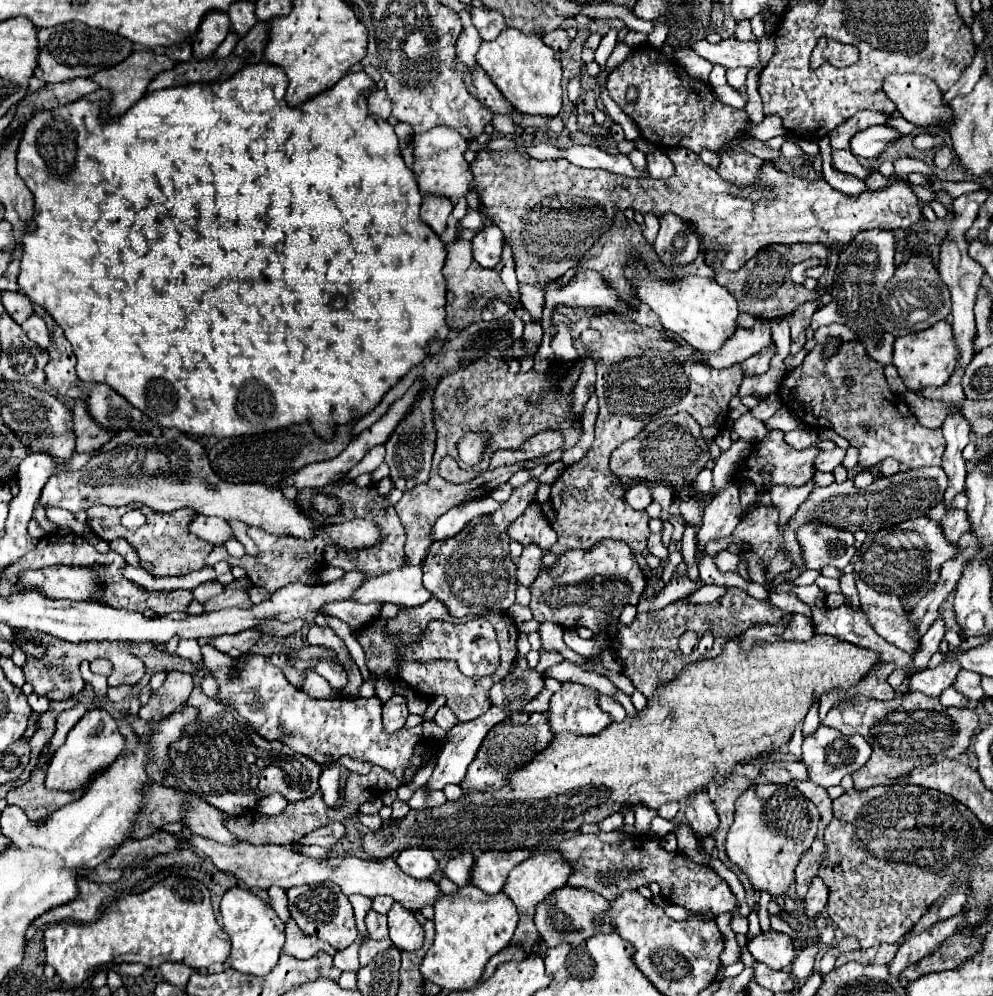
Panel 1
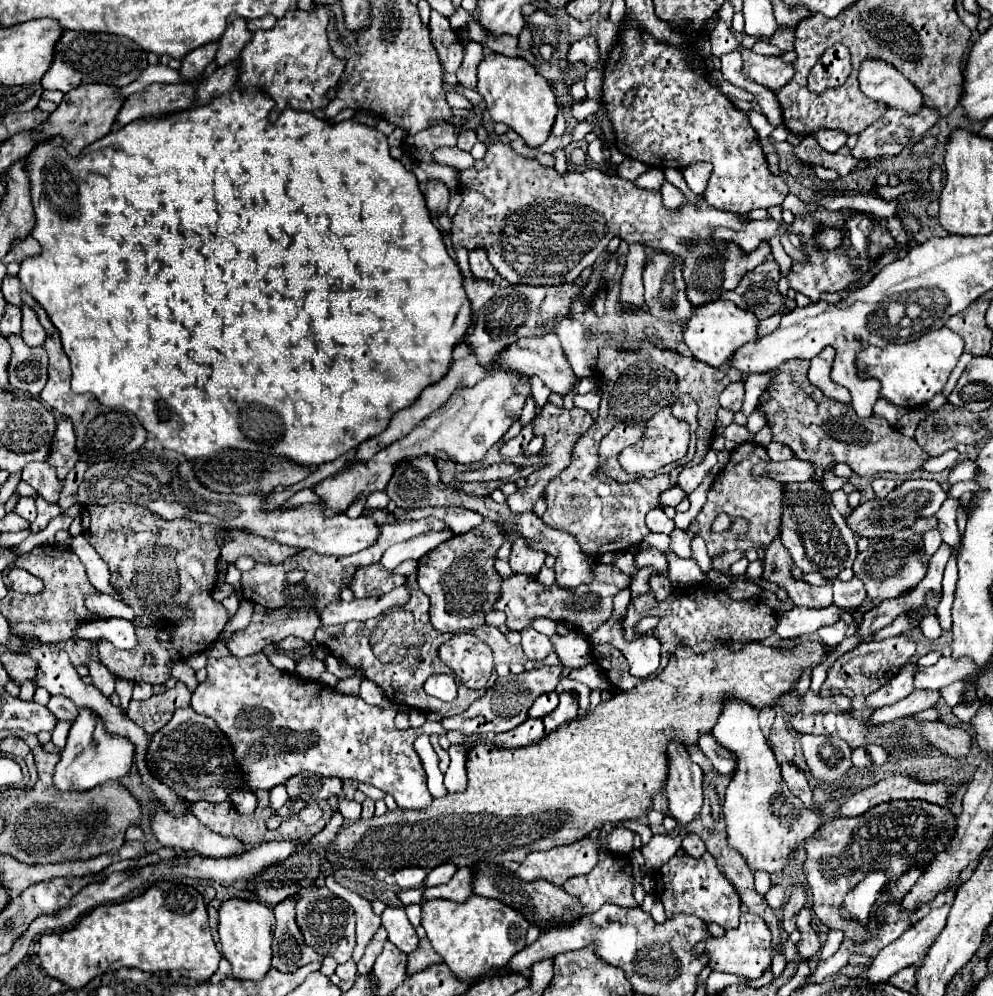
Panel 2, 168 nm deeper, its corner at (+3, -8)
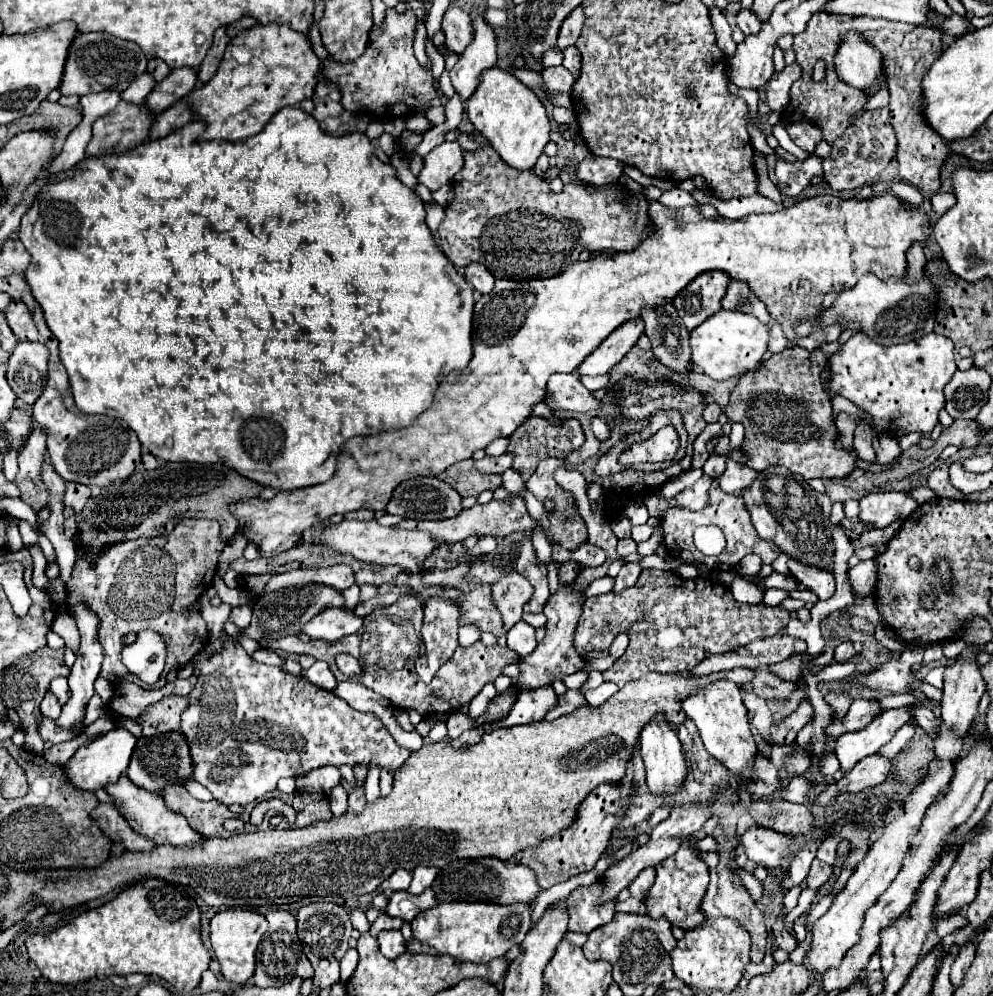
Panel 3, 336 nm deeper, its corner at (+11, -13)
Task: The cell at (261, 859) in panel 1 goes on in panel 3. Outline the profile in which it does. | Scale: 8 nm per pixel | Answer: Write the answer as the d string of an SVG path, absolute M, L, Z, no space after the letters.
M121 775L121 779L115 785L105 785L103 789L113 799L115 809L127 819L129 827L135 833L153 839L157 845L185 847L185 845L195 845L195 843L201 841L201 835L197 831L193 831L189 827L189 823L183 817L179 817L179 813L169 813L165 809L165 803L161 801L161 797L157 793L151 793L151 791L145 791L145 789L137 787L133 781L129 781L127 775Z

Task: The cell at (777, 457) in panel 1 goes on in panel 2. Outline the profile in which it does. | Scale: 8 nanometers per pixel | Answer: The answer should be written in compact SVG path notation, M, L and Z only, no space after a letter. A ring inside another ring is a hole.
M745 442L741 446L737 446L731 454L729 464L725 466L725 470L715 478L707 502L703 506L703 510L699 512L699 516L693 520L693 524L689 526L689 534L695 536L699 534L705 542L707 542L707 550L709 556L717 556L723 550L747 550L747 548L757 548L757 546L767 546L779 532L777 532L777 524L779 524L779 516L781 516L781 508L783 508L783 494L785 494L785 486L769 476L757 476L753 474L755 464L759 462L769 462L769 454L761 444L755 442ZM719 512L727 512L733 520L737 516L743 516L749 522L749 532L745 536L735 536L733 532L723 532L723 534L713 534L711 532L711 524L715 520L715 516Z

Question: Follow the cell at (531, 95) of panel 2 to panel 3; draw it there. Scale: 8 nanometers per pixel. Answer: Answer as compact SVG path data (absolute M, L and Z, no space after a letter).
M499 67L487 69L483 73L477 93L473 93L469 103L465 103L465 111L473 127L489 141L499 157L517 171L533 169L539 155L543 153L543 147L549 143L551 123L543 103L529 87Z

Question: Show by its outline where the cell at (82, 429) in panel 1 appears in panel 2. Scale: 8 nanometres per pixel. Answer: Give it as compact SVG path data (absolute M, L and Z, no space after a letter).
M63 418L57 424L57 440L53 442L53 452L47 462L57 468L57 474L63 480L77 460L79 460L79 450L75 448L73 424L69 422L69 418Z

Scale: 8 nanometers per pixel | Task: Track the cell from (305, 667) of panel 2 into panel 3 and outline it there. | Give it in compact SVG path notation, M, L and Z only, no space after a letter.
M257 649L253 655L251 655L255 661L259 661L259 663L265 663L265 665L275 665L275 667L279 667L281 665L281 657L275 653L275 651L271 651L271 649Z

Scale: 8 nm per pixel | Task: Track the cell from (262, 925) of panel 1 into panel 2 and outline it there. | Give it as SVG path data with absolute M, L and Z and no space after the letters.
M231 898L219 908L219 938L221 952L233 966L237 980L261 980L271 970L271 944L273 944L275 916L273 910L255 900Z

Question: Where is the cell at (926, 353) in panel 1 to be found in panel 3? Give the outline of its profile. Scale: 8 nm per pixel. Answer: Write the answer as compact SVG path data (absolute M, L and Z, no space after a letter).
M855 333L847 343L829 357L829 379L825 393L829 397L843 395L863 413L871 415L879 433L931 433L939 423L937 415L945 407L943 389L957 371L953 359L953 343L937 333L919 339L883 347L863 333Z

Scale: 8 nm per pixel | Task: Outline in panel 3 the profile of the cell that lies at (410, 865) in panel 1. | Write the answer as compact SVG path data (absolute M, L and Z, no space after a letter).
M399 867L399 869L393 871L393 875L389 879L385 879L381 883L381 887L385 891L401 891L401 889L407 889L409 887L409 877L411 877L411 873Z

